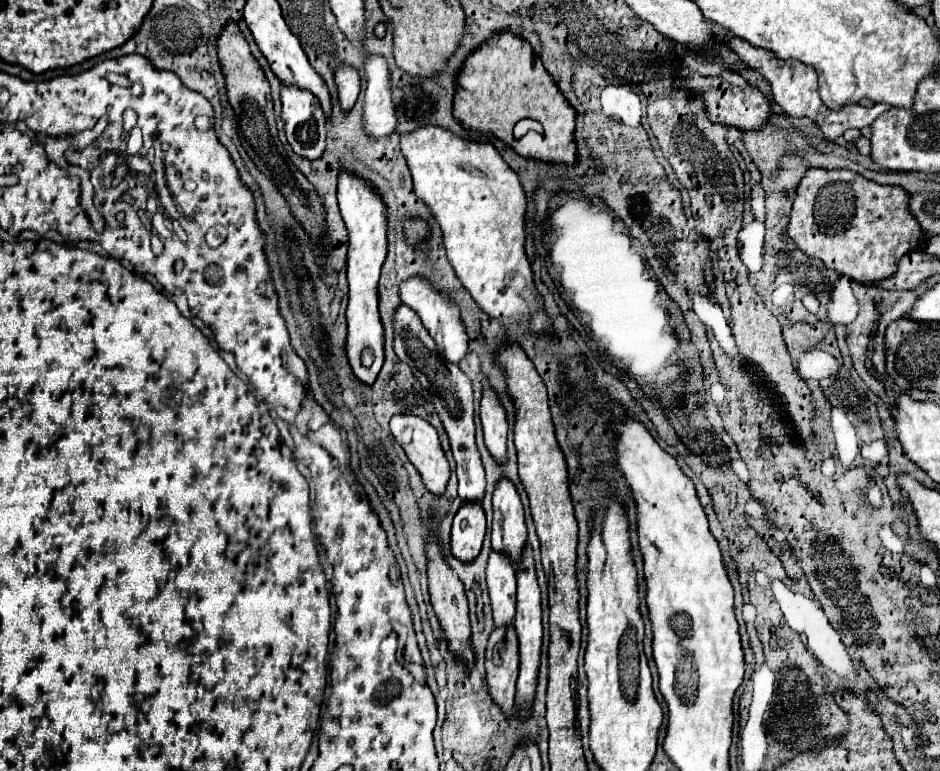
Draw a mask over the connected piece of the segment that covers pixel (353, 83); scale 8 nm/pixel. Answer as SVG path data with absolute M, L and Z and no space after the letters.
M337 65L333 69L335 75L335 83L337 83L337 91L339 91L339 103L343 111L351 111L357 95L361 91L361 77L359 71L355 67L347 67L347 65Z

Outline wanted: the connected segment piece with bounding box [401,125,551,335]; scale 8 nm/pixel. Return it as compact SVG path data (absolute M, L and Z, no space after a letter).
M423 125L401 135L401 153L411 171L415 193L429 205L433 217L441 225L447 257L475 303L499 323L505 323L505 319L525 317L531 323L529 329L533 335L543 335L549 331L551 323L533 285L533 271L525 255L525 193L519 177L501 159L495 147L491 143L465 139L437 125Z

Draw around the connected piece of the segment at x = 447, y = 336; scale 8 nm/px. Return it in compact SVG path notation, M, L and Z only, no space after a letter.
M413 277L401 285L401 301L405 301L405 305L409 305L409 307L413 307L413 311L417 311L417 315L421 317L421 323L425 325L429 335L435 339L437 349L441 349L441 353L447 361L459 363L459 359L467 355L467 341L469 339L465 333L463 321L459 317L459 307L453 305L451 299L447 299L437 289L433 289L429 285L429 281Z

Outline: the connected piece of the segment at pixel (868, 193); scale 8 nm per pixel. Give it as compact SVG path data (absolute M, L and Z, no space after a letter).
M809 169L797 185L787 235L797 247L821 259L851 281L871 285L897 269L897 259L919 249L923 231L909 211L909 193L901 187L873 183L849 169Z

